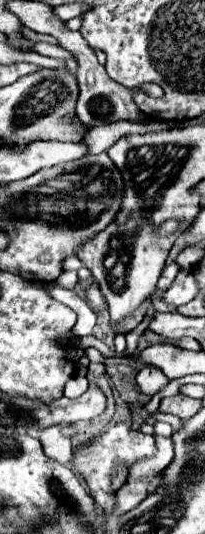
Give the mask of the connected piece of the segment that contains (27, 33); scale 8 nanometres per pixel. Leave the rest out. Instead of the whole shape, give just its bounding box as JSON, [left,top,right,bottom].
[21,25,59,45]

